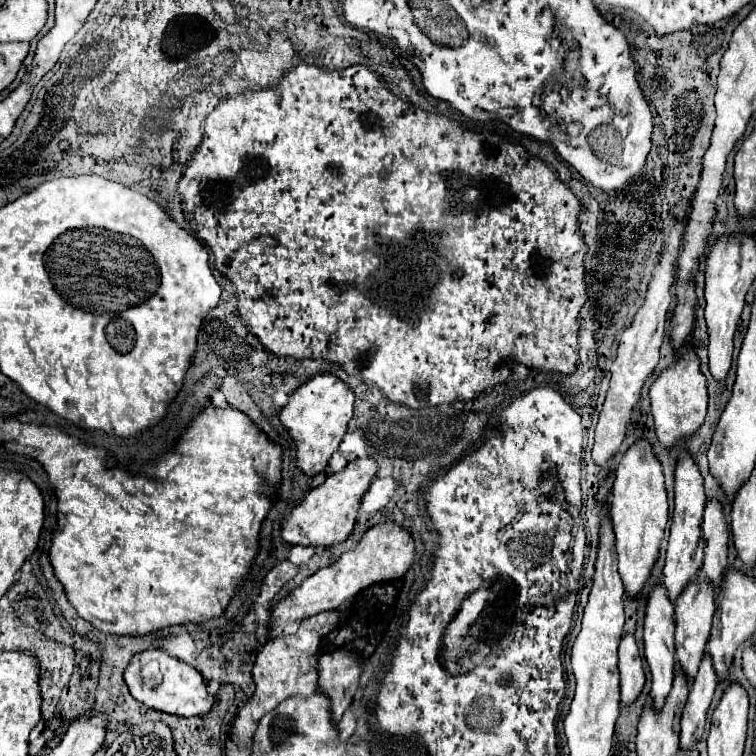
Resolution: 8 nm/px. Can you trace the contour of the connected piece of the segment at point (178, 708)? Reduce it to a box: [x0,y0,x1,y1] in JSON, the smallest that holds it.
[124,649,220,717]

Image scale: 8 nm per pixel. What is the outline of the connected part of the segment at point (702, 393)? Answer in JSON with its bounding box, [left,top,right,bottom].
[650,345,706,449]

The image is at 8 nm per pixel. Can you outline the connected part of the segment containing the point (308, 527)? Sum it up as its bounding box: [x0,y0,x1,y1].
[282,457,378,545]

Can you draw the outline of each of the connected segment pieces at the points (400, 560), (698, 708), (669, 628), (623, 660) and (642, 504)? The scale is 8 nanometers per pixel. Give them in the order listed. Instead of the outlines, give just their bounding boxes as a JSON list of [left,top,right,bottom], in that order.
[[270,523,414,639],[680,653,718,751],[644,587,676,711],[618,633,644,707],[610,441,668,599]]

